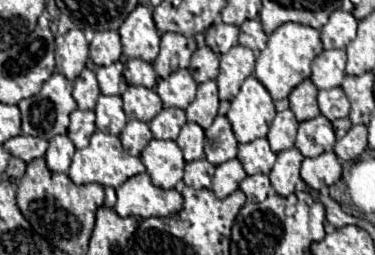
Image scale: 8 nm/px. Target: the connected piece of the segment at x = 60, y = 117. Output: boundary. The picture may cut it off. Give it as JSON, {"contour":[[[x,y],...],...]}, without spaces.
{"contour":[[[53,73],[37,95],[19,101],[17,107],[21,111],[23,135],[51,139],[55,135],[67,133],[69,115],[77,109],[71,91],[71,81],[61,73]]]}

